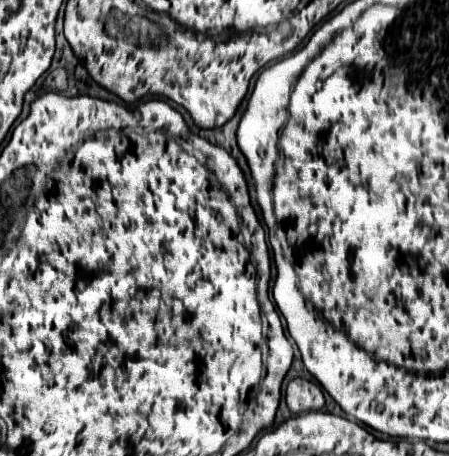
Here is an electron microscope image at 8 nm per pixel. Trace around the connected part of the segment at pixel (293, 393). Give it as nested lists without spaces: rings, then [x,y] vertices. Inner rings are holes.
[[[296,377],[286,387],[286,403],[292,413],[318,411],[324,405],[324,395],[316,383]]]

